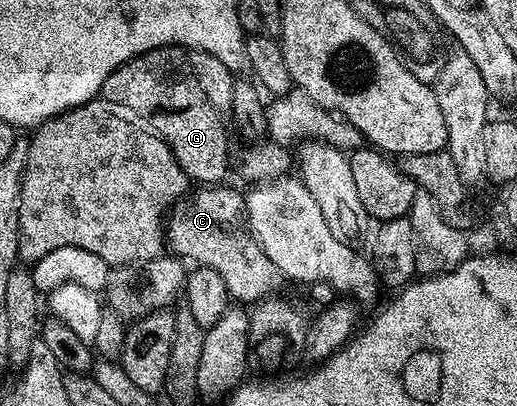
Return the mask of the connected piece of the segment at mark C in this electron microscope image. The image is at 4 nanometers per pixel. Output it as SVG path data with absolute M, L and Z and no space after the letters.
M212 184L207 188L200 188L195 192L179 199L172 207L166 218L166 242L169 247L181 259L189 260L201 266L214 268L218 276L222 276L222 281L226 283L229 299L238 301L240 304L255 304L261 298L271 295L282 283L280 269L276 267L266 256L266 252L256 243L252 236L252 231L248 229L246 222L246 198L243 193L231 190L228 184Z

